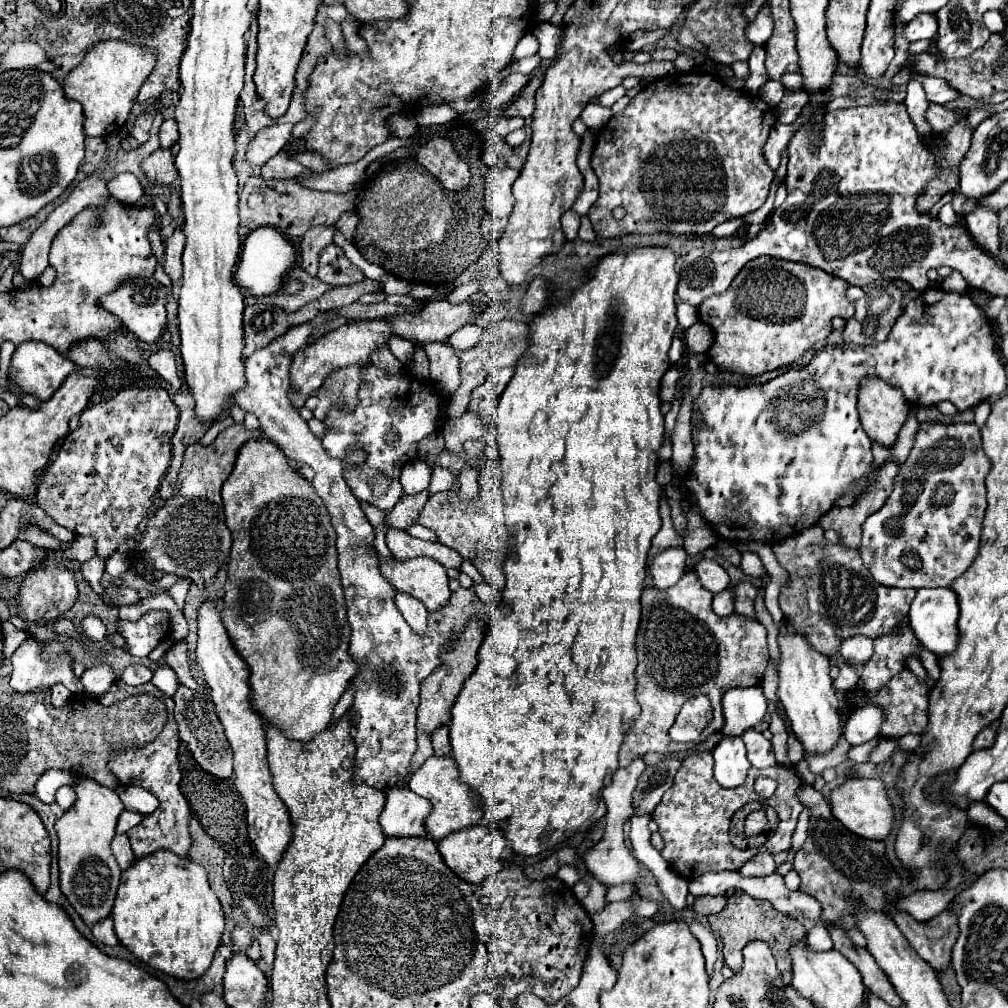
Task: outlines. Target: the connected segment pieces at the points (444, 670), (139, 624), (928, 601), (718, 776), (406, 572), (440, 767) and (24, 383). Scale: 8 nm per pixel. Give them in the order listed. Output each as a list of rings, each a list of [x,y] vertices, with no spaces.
[[[472,621],[460,635],[458,635],[458,643],[452,651],[448,651],[446,655],[446,661],[430,675],[430,679],[426,679],[422,683],[422,691],[420,691],[420,705],[418,705],[418,733],[426,733],[426,735],[432,735],[438,727],[442,725],[448,725],[450,723],[450,707],[454,705],[462,685],[464,685],[464,679],[468,679],[476,665],[478,665],[478,659],[476,659],[476,653],[482,645],[482,631],[480,631],[480,623],[478,621]]]
[[[148,611],[138,621],[122,621],[122,635],[134,657],[146,657],[168,635],[168,629],[168,611]]]
[[[918,589],[910,605],[908,619],[922,647],[930,649],[936,655],[946,655],[946,653],[952,653],[958,645],[958,629],[956,629],[958,615],[960,615],[960,609],[958,609],[958,601],[952,589]]]
[[[724,737],[714,749],[714,779],[722,787],[738,787],[746,779],[750,761],[746,759],[746,749],[742,737]]]
[[[378,555],[382,577],[396,587],[396,591],[404,591],[416,599],[420,599],[428,611],[438,611],[450,599],[448,589],[448,575],[446,569],[430,559],[430,557],[416,557],[416,559],[386,559]]]
[[[432,755],[430,759],[426,759],[426,763],[408,781],[408,787],[416,795],[426,797],[432,803],[432,811],[424,819],[424,827],[426,827],[426,833],[432,837],[434,843],[442,841],[446,835],[450,835],[454,831],[484,823],[482,813],[478,809],[478,799],[470,789],[466,789],[464,783],[460,783],[458,767],[456,767],[456,761],[452,757],[436,757],[436,755]]]
[[[26,341],[22,345],[16,347],[14,355],[12,355],[12,365],[8,371],[8,381],[10,387],[34,395],[40,401],[46,401],[52,397],[52,393],[64,383],[64,379],[68,377],[68,373],[76,371],[78,367],[68,361],[64,355],[60,355],[54,347],[46,345],[46,343],[36,343],[36,341]]]

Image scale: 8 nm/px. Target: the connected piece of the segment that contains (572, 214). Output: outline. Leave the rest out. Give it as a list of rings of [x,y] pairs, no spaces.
[[[566,211],[562,215],[562,229],[566,233],[566,239],[576,239],[578,235],[578,227],[580,227],[580,215],[576,211]]]

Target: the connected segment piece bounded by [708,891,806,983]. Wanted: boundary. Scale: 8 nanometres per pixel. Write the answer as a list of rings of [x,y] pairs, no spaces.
[[[736,891],[734,895],[730,895],[726,907],[720,913],[714,913],[708,917],[710,929],[718,935],[718,939],[722,941],[722,953],[724,953],[724,963],[730,965],[734,971],[740,969],[742,965],[742,949],[748,941],[752,939],[762,939],[770,945],[772,955],[778,963],[778,969],[782,973],[784,983],[792,981],[792,959],[790,959],[790,945],[806,939],[806,929],[802,923],[794,921],[788,915],[780,915],[780,911],[776,911],[772,907],[770,901],[762,901],[762,899],[754,899],[750,895],[746,895],[744,891]]]

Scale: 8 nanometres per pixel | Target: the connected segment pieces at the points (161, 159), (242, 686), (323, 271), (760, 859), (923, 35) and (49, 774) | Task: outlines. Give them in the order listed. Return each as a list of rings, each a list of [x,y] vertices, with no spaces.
[[[158,149],[140,163],[140,169],[154,185],[170,185],[178,175],[170,149]]]
[[[204,601],[198,609],[198,647],[196,647],[196,661],[204,671],[206,685],[210,689],[210,697],[214,701],[216,713],[220,723],[226,731],[230,747],[234,751],[234,785],[244,801],[246,807],[246,825],[248,837],[254,843],[260,859],[276,867],[282,859],[290,837],[292,837],[292,823],[286,805],[276,795],[272,787],[272,773],[266,761],[266,733],[264,721],[250,705],[250,687],[248,687],[248,665],[244,659],[234,651],[226,629],[220,619],[220,611],[216,603]]]
[[[330,243],[320,251],[318,277],[324,283],[340,287],[362,281],[364,273],[344,255],[344,251],[336,243]]]
[[[758,853],[740,869],[740,873],[746,877],[766,877],[772,875],[774,871],[776,871],[776,863],[770,853]]]
[[[920,13],[904,27],[904,39],[906,41],[918,41],[918,39],[930,39],[938,29],[938,23],[934,15]]]
[[[46,769],[44,775],[40,775],[38,783],[34,785],[34,797],[38,797],[42,803],[54,803],[54,793],[62,785],[72,785],[76,781],[76,775],[66,769]]]

